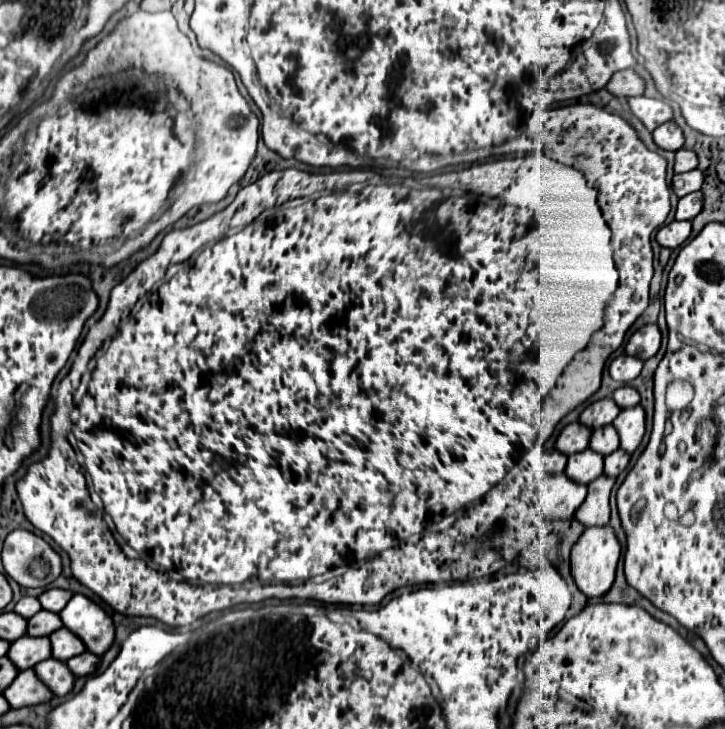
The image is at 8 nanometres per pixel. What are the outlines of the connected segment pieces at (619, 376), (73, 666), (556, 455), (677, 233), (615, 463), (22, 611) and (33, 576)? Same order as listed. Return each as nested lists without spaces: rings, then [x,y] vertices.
[[[618,355],[612,363],[610,363],[610,377],[614,381],[620,381],[620,383],[628,383],[632,379],[636,379],[642,371],[642,361],[636,359],[636,357],[630,357],[630,355]]]
[[[86,651],[86,653],[82,653],[82,655],[76,655],[76,657],[72,657],[72,659],[66,661],[68,669],[70,669],[76,677],[94,673],[94,669],[96,669],[98,663],[100,663],[100,657],[94,655],[94,653],[90,653],[90,651]]]
[[[552,449],[548,455],[546,455],[546,469],[550,473],[562,473],[566,467],[566,455],[562,455],[560,451]]]
[[[672,221],[664,227],[660,227],[658,235],[656,235],[656,241],[662,245],[662,247],[668,247],[668,249],[676,249],[678,245],[682,245],[688,235],[692,231],[692,225],[690,221]]]
[[[618,449],[618,451],[604,457],[604,473],[610,477],[616,477],[620,471],[626,469],[628,461],[630,461],[630,455],[626,451]]]
[[[22,597],[22,599],[16,603],[16,607],[14,607],[14,611],[16,611],[18,615],[22,615],[24,619],[30,619],[30,617],[36,615],[40,609],[42,609],[42,607],[40,607],[40,603],[38,603],[36,597]]]
[[[16,529],[6,537],[2,563],[6,573],[22,587],[46,587],[60,571],[60,555],[38,535]]]

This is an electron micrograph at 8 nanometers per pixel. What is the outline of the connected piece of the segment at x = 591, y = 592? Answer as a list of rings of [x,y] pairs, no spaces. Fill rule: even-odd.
[[[610,525],[586,527],[584,533],[574,543],[572,553],[570,553],[572,577],[578,585],[578,589],[586,597],[602,597],[604,593],[608,593],[608,589],[612,587],[612,581],[614,581],[618,559],[620,559],[620,543],[618,543],[612,527]]]

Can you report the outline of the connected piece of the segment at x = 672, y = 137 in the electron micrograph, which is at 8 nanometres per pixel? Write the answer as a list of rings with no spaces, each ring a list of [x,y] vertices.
[[[666,121],[660,127],[654,129],[654,141],[660,149],[668,149],[668,151],[678,151],[684,145],[684,135],[682,129],[674,123],[674,121]]]

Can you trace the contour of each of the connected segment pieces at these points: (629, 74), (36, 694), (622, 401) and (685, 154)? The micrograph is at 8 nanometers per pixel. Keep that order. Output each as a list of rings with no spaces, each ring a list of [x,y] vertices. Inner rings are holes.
[[[624,69],[612,75],[608,87],[606,87],[612,95],[616,97],[634,97],[634,95],[642,95],[644,93],[644,79],[636,75],[636,71],[632,69]]]
[[[34,669],[20,671],[18,677],[10,683],[10,687],[6,687],[6,691],[2,695],[6,697],[10,707],[16,707],[16,709],[28,707],[28,705],[38,705],[38,703],[44,703],[54,697],[52,691],[36,677]]]
[[[622,385],[620,389],[616,389],[614,395],[612,395],[612,399],[616,399],[616,405],[618,405],[620,409],[624,409],[624,407],[632,407],[632,405],[640,403],[640,395],[638,395],[638,391],[636,391],[634,387],[630,387],[630,385]]]
[[[680,149],[676,153],[676,161],[674,161],[674,171],[676,173],[684,173],[684,171],[692,171],[698,167],[698,157],[694,151],[688,149]]]

